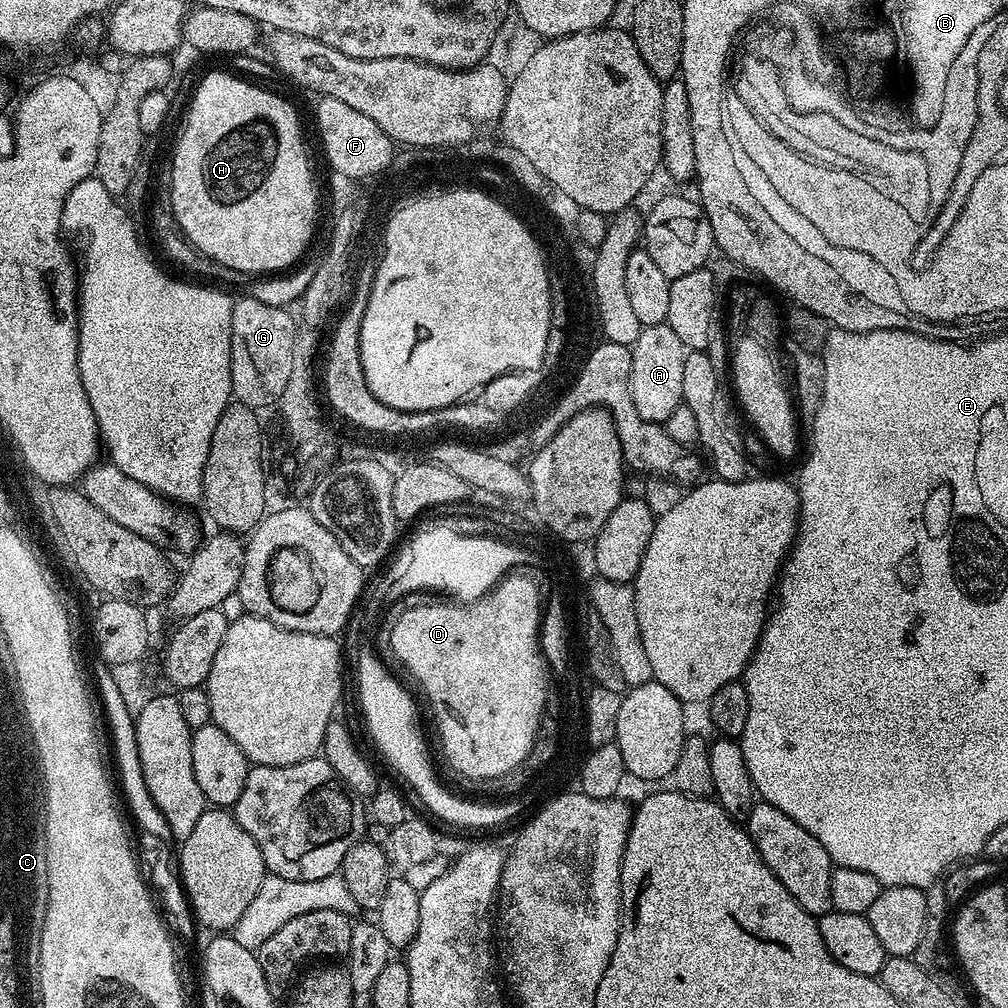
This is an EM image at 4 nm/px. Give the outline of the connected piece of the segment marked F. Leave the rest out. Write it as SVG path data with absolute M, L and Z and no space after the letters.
M321 96L315 102L316 124L320 127L320 140L324 143L323 155L328 156L336 168L352 176L360 176L361 173L376 172L377 168L383 168L391 160L392 140L384 126L346 106L346 102L338 102L338 98Z

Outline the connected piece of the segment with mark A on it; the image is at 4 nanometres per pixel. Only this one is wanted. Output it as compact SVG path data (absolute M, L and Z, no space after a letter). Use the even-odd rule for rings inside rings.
M668 323L641 328L638 338L630 346L632 365L629 374L629 392L634 410L646 418L646 422L664 424L670 414L684 403L682 394L682 373L686 367L688 352L682 338L670 330Z

